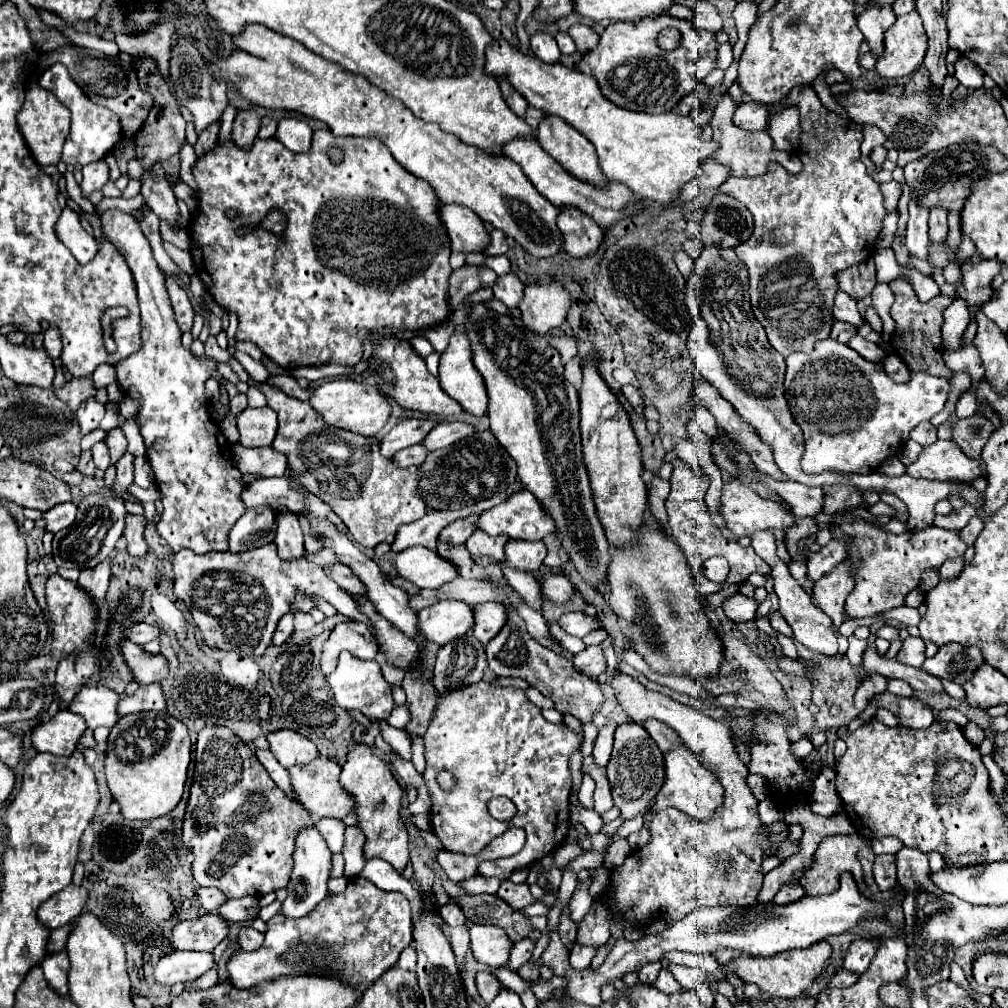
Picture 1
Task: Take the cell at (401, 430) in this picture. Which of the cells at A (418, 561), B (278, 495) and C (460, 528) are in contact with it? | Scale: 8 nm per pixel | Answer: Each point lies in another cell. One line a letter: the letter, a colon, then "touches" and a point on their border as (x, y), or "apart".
A: apart
B: apart
C: apart

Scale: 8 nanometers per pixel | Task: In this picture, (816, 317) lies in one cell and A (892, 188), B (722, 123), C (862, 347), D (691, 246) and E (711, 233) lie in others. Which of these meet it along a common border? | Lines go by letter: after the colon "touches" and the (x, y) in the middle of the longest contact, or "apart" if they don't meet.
A: touches (883, 199)
B: touches (780, 164)
C: apart
D: apart
E: touches (747, 209)

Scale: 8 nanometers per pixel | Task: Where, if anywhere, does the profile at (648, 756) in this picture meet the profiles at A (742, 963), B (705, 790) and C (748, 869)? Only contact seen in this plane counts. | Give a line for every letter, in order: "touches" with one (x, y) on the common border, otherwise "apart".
A: apart
B: touches (664, 777)
C: touches (637, 722)

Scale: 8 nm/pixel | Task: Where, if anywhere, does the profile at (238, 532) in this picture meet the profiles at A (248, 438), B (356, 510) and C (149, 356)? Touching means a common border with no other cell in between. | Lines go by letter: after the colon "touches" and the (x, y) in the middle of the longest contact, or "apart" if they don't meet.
A: apart
B: apart
C: touches (231, 528)

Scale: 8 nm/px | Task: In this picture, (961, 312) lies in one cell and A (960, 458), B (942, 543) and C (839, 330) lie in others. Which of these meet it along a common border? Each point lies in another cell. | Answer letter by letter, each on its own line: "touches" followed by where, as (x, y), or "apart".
A: apart
B: apart
C: apart

